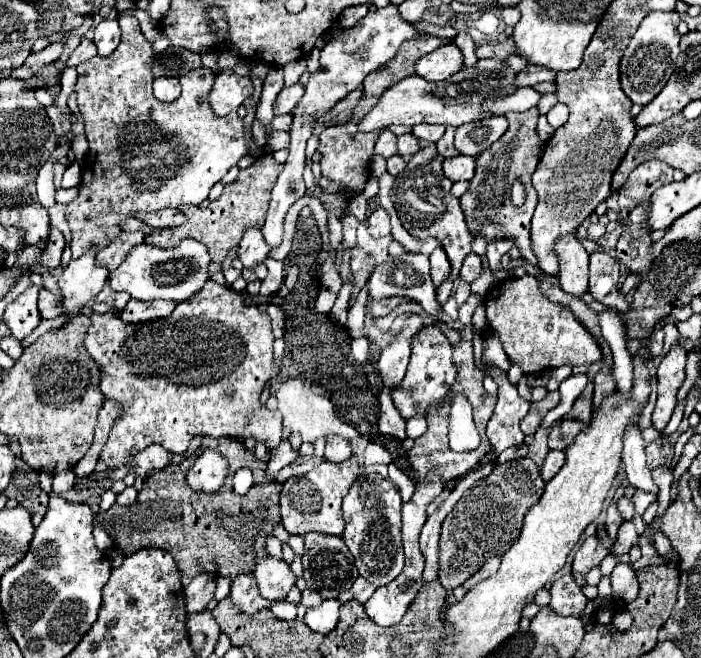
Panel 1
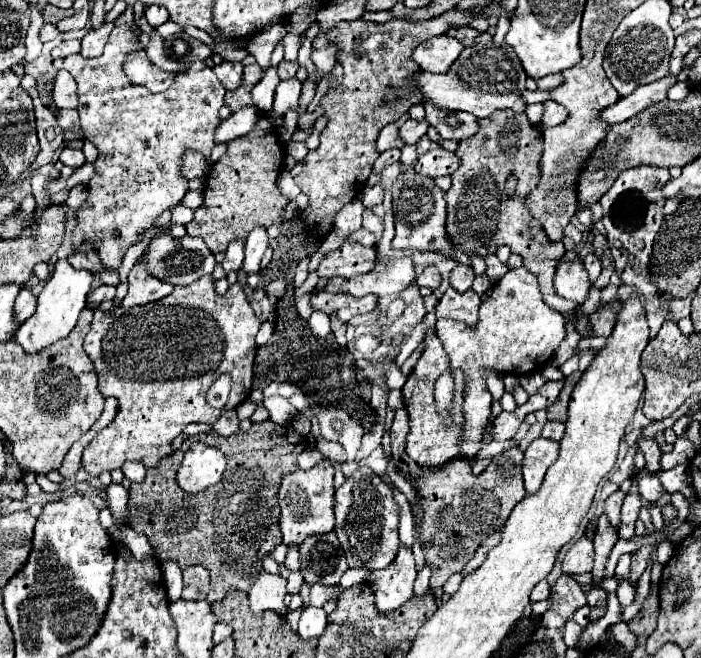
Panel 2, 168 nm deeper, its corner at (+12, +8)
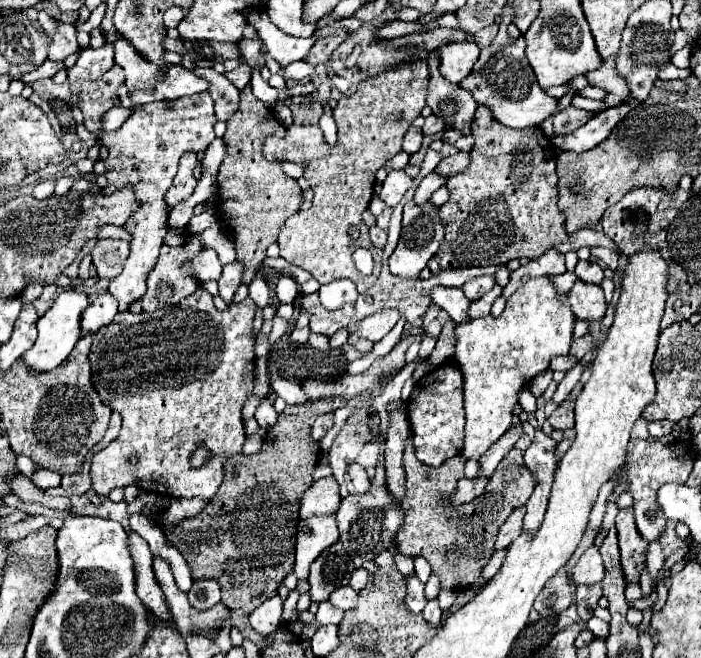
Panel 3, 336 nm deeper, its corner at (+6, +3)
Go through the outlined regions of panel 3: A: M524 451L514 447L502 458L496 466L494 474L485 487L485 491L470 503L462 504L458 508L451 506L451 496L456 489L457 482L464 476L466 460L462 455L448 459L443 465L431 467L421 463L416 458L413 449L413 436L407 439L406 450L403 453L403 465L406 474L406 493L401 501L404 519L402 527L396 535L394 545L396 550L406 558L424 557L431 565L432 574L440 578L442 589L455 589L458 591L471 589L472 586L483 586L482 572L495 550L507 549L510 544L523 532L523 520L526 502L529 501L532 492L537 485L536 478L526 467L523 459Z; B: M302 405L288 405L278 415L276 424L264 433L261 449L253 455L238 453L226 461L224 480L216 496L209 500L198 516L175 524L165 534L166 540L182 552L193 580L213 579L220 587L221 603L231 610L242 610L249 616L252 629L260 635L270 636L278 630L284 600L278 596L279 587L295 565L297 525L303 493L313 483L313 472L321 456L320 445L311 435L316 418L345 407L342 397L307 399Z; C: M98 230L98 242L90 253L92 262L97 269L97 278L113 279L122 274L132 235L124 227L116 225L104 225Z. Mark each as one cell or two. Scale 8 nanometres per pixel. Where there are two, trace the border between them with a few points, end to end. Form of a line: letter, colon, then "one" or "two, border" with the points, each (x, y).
A: two, border (525, 506), (516, 508), (503, 521), (495, 538), (495, 549)
B: two, border (277, 596), (274, 595), (266, 599), (248, 615)
C: two, border (98, 240), (100, 238), (119, 238), (124, 239), (128, 243)

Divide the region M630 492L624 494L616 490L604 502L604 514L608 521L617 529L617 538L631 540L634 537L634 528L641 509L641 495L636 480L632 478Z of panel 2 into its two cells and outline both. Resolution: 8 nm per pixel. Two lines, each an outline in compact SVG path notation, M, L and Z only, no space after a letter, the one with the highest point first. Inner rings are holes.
M632 478L632 488L623 500L620 522L617 528L617 538L631 540L634 537L634 528L638 520L639 510L641 509L641 495L636 480Z
M616 490L614 494L610 494L604 502L604 514L606 514L608 521L612 523L614 528L618 528L620 522L620 513L623 500L626 494L622 490Z

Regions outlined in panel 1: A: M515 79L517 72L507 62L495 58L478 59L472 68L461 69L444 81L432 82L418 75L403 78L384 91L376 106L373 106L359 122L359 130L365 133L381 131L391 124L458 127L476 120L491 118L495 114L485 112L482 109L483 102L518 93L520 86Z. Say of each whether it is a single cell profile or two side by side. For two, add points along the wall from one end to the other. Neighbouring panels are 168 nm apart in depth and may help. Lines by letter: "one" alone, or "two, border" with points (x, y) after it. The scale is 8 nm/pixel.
A: one

